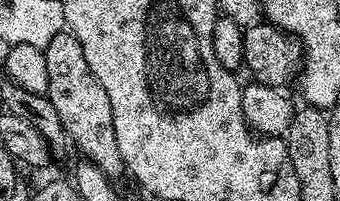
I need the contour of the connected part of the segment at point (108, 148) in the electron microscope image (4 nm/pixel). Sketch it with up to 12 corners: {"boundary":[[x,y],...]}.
{"boundary":[[69,30],[44,44],[46,95],[87,163],[117,177],[112,104]]}

